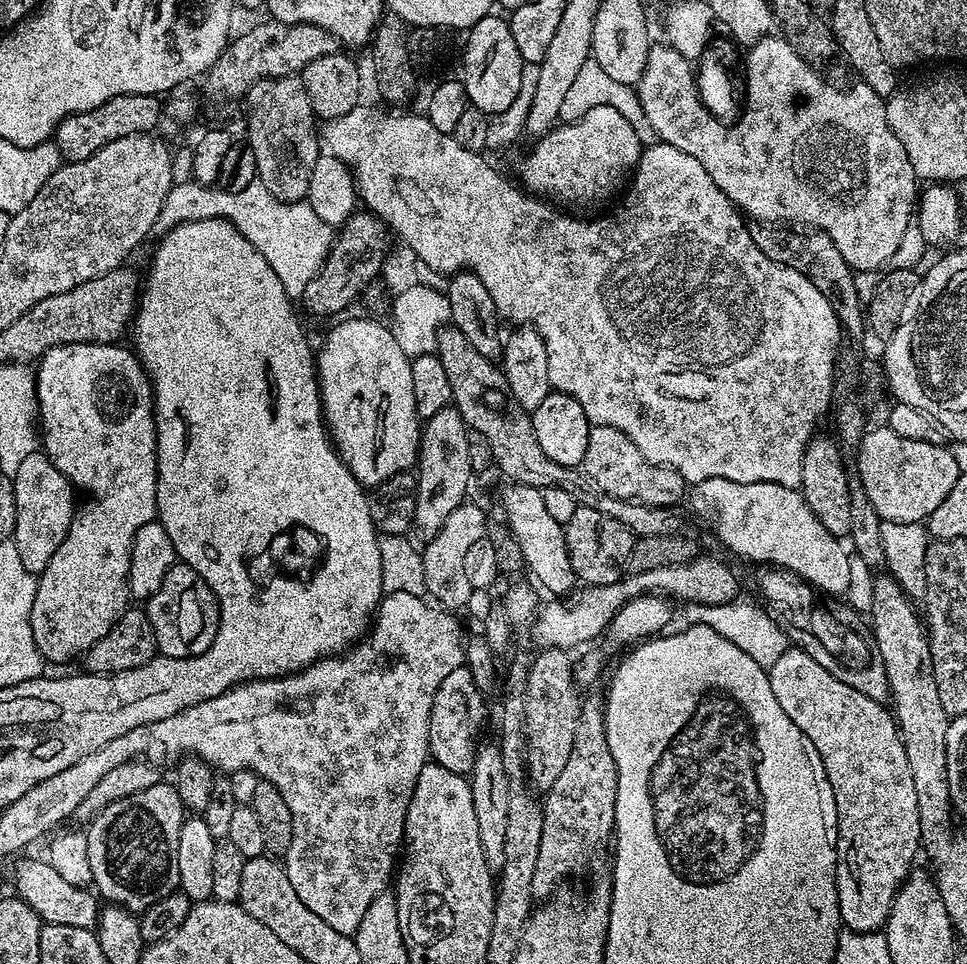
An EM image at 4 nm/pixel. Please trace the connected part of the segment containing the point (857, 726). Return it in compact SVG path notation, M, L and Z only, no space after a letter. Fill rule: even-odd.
M797 646L788 647L782 654L782 658L778 658L778 662L774 662L774 666L767 669L767 673L770 678L770 690L774 690L774 698L778 698L778 706L782 706L782 710L786 710L790 722L794 722L794 726L798 726L798 730L802 730L802 734L806 734L806 738L814 746L814 750L818 750L818 754L822 758L822 766L826 770L826 778L830 782L830 790L834 790L834 806L838 814L838 826L836 827L836 893L838 894L840 923L850 932L881 931L888 922L890 906L894 902L896 891L900 889L900 883L907 878L908 873L917 863L916 852L918 856L922 848L920 823L918 822L918 797L916 797L914 791L914 778L910 778L910 762L906 762L906 750L893 713L883 703L872 701L866 695L858 693L853 687L840 681L825 667L818 666L813 658L810 658Z

